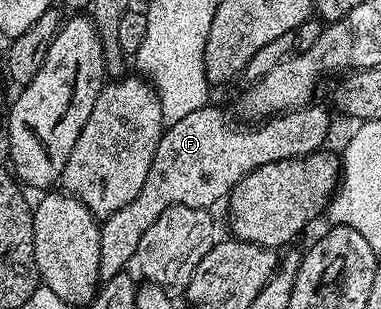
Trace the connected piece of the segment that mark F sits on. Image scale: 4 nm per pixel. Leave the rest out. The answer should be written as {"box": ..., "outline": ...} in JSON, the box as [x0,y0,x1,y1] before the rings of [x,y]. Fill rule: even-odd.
{"box":[98,105,330,281],"outline":[[[207,105],[196,109],[196,113],[188,113],[188,117],[180,117],[180,121],[169,124],[163,130],[160,137],[160,145],[156,145],[156,157],[152,157],[152,169],[148,169],[148,177],[144,180],[144,189],[140,189],[140,193],[136,193],[136,197],[128,205],[124,205],[124,209],[120,209],[116,213],[105,216],[100,223],[100,273],[98,274],[99,280],[105,281],[123,274],[127,270],[126,267],[131,266],[132,260],[138,254],[138,246],[140,245],[140,237],[144,233],[144,229],[148,229],[148,225],[152,225],[152,221],[156,221],[156,217],[160,217],[160,213],[164,213],[164,209],[169,207],[175,207],[176,205],[188,205],[189,207],[204,207],[207,209],[213,208],[213,203],[218,203],[227,198],[230,192],[238,186],[240,180],[243,179],[248,173],[252,173],[254,167],[260,165],[268,165],[272,161],[284,161],[285,159],[300,159],[303,155],[311,155],[313,151],[321,151],[327,146],[326,143],[326,130],[330,127],[330,115],[322,107],[314,107],[315,105],[307,105],[305,107],[299,107],[297,111],[287,111],[285,113],[279,113],[271,115],[265,121],[259,122],[254,125],[254,128],[250,127],[237,127],[234,123],[222,123],[222,111],[218,107],[213,105]]]}

